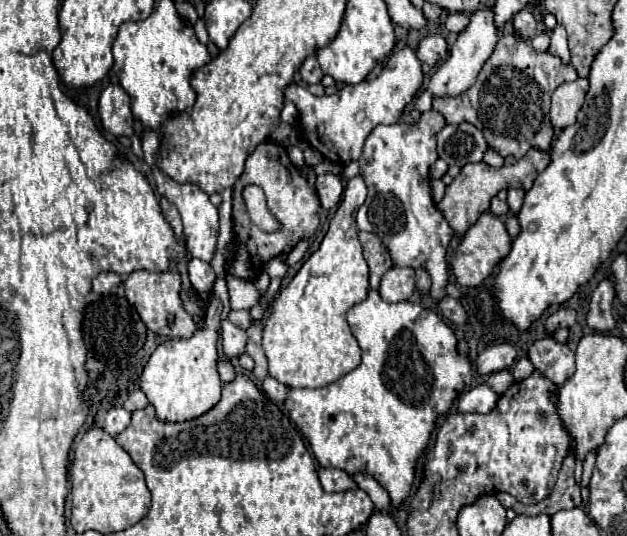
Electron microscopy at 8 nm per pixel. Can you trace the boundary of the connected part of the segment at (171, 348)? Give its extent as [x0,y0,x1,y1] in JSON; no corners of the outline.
[140,302,224,422]

